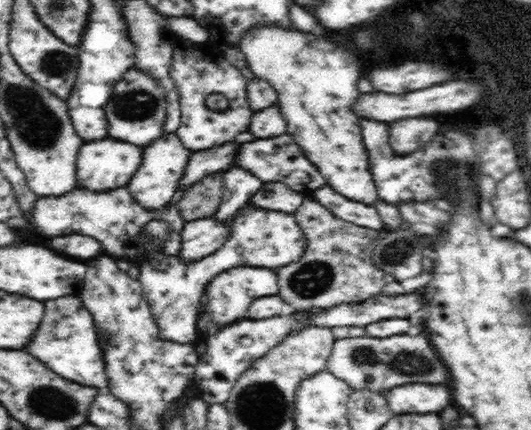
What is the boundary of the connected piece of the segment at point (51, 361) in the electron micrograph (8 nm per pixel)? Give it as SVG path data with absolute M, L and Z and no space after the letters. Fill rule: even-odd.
M65 296L43 304L45 314L41 318L41 326L37 328L37 334L33 334L25 350L37 360L41 360L55 374L81 385L95 387L100 392L107 392L109 383L101 340L96 332L92 314L83 305L80 297Z

